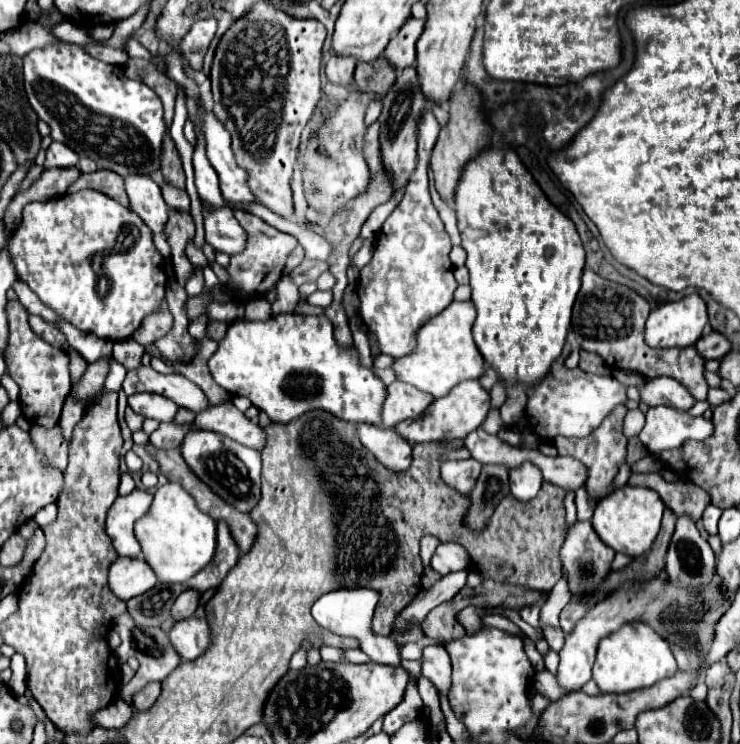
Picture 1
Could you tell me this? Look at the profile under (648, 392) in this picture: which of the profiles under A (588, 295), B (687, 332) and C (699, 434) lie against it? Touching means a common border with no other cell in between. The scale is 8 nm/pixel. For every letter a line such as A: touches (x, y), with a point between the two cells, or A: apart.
A: touches (679, 381)
B: apart
C: touches (668, 406)

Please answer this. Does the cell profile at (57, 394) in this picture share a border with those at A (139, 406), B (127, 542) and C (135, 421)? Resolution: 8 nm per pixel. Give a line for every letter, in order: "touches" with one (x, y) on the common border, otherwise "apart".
A: apart
B: apart
C: apart

